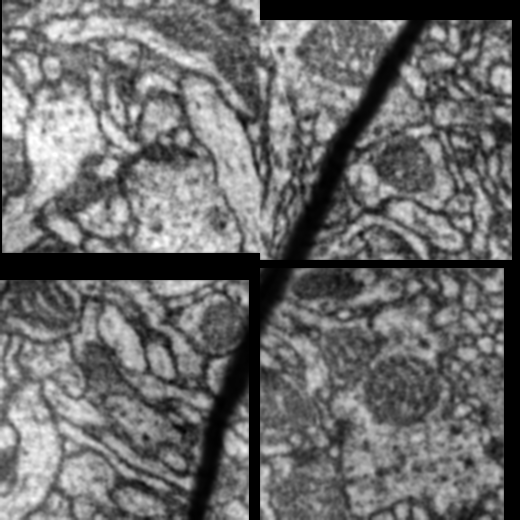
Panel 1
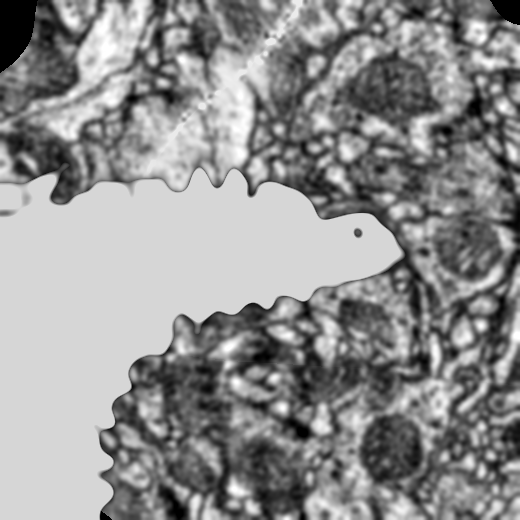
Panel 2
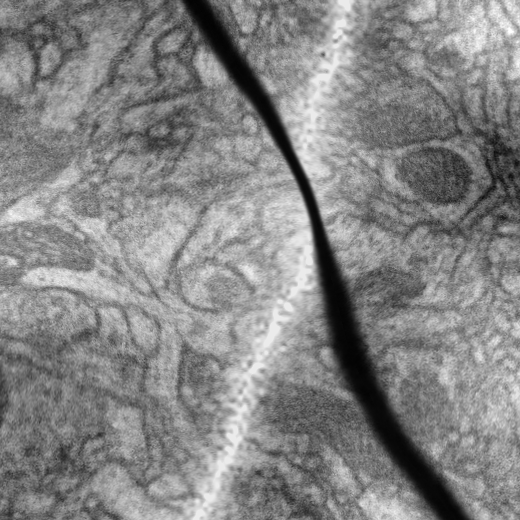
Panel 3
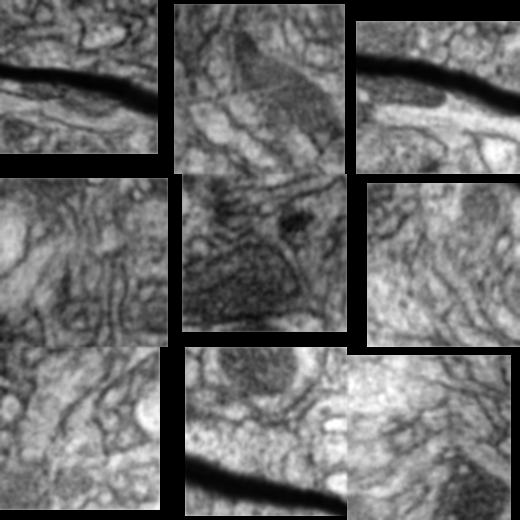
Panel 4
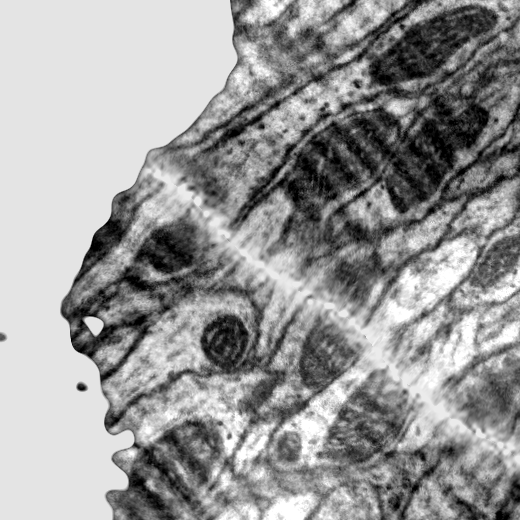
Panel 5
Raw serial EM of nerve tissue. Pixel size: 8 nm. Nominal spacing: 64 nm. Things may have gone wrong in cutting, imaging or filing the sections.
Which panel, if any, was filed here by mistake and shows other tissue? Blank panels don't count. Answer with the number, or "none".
5

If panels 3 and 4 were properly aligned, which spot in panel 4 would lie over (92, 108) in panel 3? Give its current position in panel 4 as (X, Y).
(52, 455)

